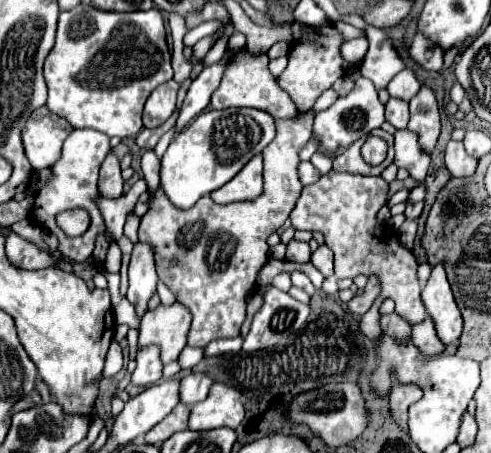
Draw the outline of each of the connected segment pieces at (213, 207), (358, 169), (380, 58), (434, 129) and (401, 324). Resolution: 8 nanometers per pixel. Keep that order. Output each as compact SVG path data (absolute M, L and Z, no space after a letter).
M313 113L297 115L291 121L277 121L277 137L271 141L271 145L263 149L263 195L257 197L255 201L217 205L211 197L203 197L203 201L195 205L195 209L179 211L167 201L167 197L163 197L161 189L155 193L155 199L149 201L149 211L145 213L139 225L139 241L149 243L153 247L159 279L177 295L177 301L183 303L193 315L193 321L187 333L187 345L205 347L213 339L229 339L239 335L239 325L243 323L243 317L245 317L247 295L255 291L257 273L269 259L267 237L287 221L289 213L293 211L303 191L297 167L299 167L299 151L307 145L311 137L311 119L313 119Z
M375 129L375 131L373 131L373 135L377 135L377 137L385 139L385 141L387 141L387 145L389 145L387 157L385 157L385 161L383 161L381 165L375 165L375 167L373 167L373 165L365 163L365 159L361 157L361 145L365 143L365 139L359 139L359 141L355 141L355 145L353 145L353 147L349 147L349 149L347 149L347 151L343 151L341 155L333 157L333 169L335 169L335 171L343 171L343 173L381 175L381 171L393 163L393 137L391 137L389 133L385 133L383 129Z
M367 27L367 39L369 39L369 51L359 67L359 73L373 81L375 89L381 91L387 87L387 83L405 69L405 63L401 61L397 49L387 39L387 33L375 27Z
M421 87L421 91L411 99L409 109L411 109L409 129L417 133L421 149L425 153L431 153L437 143L439 129L441 129L439 107L437 107L433 91L429 87Z
M389 313L389 315L381 315L379 317L379 325L381 325L381 331L391 337L395 337L397 341L407 341L409 335L411 335L411 327L397 315L397 313Z

